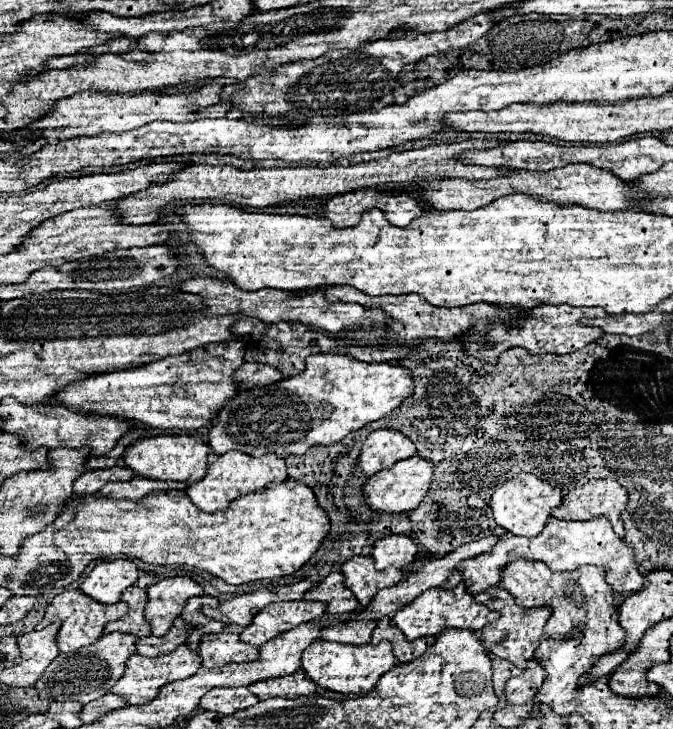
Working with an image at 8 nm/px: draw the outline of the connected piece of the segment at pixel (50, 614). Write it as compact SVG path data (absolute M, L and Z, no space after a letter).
M65 590L59 596L53 598L53 602L45 610L45 622L51 624L55 620L61 620L61 628L57 632L57 646L61 652L75 652L81 646L89 646L97 642L97 638L103 634L103 628L111 620L119 620L127 614L127 604L101 604L85 596L81 590Z

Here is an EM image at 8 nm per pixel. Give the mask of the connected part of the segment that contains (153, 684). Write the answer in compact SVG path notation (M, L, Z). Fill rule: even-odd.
M185 644L159 658L145 658L145 656L133 654L125 664L125 674L121 676L121 680L117 680L117 684L111 688L111 692L123 696L129 704L145 704L157 696L161 686L191 676L193 672L199 670L199 666L201 666L201 656L197 652L191 652Z

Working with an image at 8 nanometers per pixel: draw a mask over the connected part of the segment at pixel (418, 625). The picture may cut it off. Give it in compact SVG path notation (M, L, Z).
M457 584L453 590L445 590L441 586L429 588L429 592L417 596L417 600L409 602L393 616L393 626L397 626L407 640L415 640L421 636L437 636L445 628L465 628L465 630L481 630L483 626L495 622L499 618L497 612L489 610L485 604L477 604L467 586Z

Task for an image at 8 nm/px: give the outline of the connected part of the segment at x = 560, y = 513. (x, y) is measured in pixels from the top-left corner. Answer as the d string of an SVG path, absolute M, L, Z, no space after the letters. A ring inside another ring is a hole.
M589 480L583 486L573 488L563 504L551 512L561 520L589 520L595 516L609 518L613 530L623 538L621 512L627 506L627 490L615 480Z

